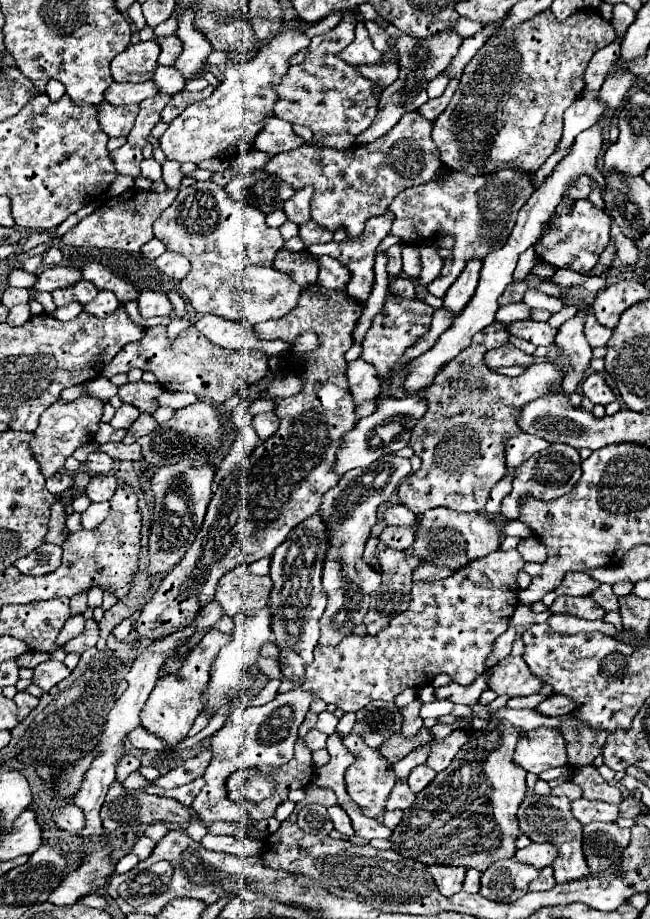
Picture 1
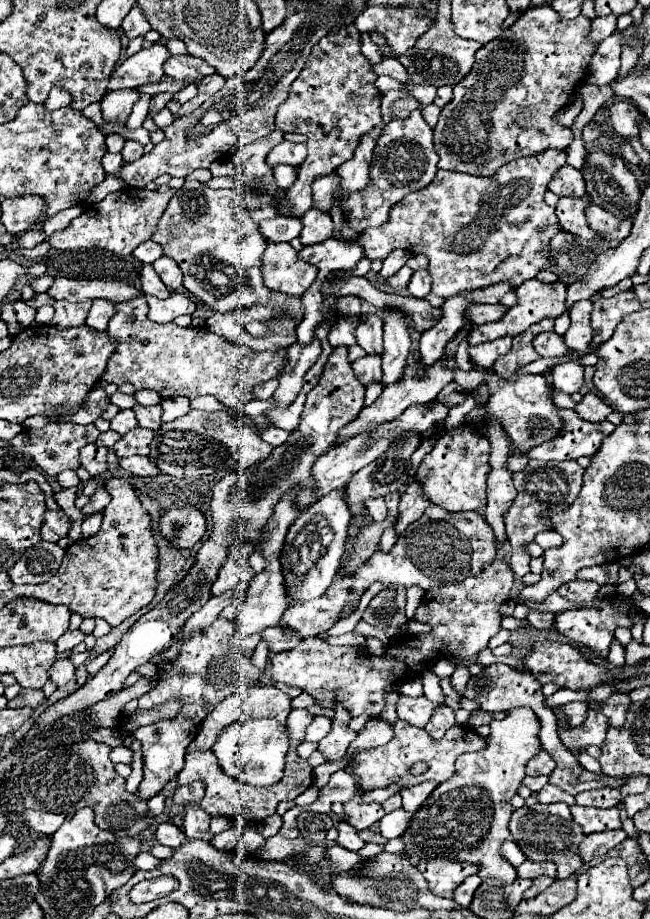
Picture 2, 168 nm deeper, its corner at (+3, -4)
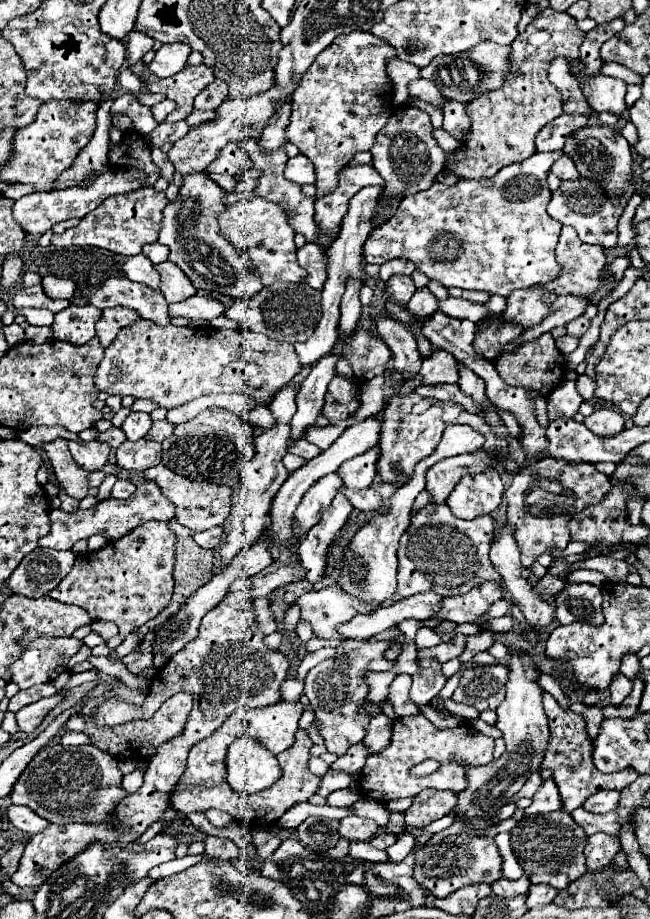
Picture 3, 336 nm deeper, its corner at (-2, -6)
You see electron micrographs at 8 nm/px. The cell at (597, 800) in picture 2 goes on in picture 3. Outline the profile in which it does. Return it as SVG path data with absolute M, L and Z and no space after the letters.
M600 790L594 796L590 796L584 802L582 808L588 810L588 812L594 812L594 814L604 814L604 812L616 810L618 800L620 800L620 792L616 792L616 790Z

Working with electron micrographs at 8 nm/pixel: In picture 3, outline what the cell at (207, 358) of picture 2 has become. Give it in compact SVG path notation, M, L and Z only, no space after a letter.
M140 320L124 328L106 348L94 384L106 394L154 400L162 408L176 408L208 394L246 394L256 404L266 404L278 388L286 386L300 372L300 360L292 344L270 340L268 336L242 330L162 328L150 320Z

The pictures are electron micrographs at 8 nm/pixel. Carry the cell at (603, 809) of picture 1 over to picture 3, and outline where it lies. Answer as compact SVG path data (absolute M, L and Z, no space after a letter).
M578 808L572 812L574 822L578 822L584 832L596 834L596 832L606 832L606 834L618 834L618 822L616 822L616 812L606 812L606 814L590 814L584 808Z

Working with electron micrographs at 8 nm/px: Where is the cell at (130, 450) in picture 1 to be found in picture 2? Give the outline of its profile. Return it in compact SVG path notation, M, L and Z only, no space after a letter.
M129 456L129 458L119 458L121 468L135 474L135 476L155 476L159 474L157 466L147 458L147 456Z

